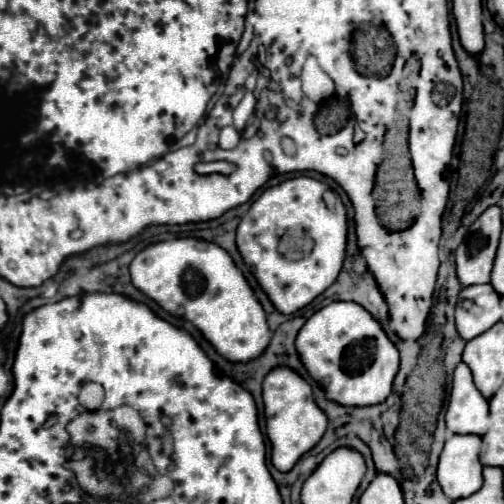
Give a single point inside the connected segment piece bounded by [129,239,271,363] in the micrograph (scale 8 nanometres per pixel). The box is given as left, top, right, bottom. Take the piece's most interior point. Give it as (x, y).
(197, 278)

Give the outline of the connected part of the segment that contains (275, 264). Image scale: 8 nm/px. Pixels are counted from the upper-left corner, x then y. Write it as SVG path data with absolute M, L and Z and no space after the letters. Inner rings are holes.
M311 177L287 179L275 187L265 189L253 201L247 215L241 219L241 223L237 227L237 249L243 257L243 263L249 265L257 283L267 293L267 297L275 305L275 309L285 315L291 315L291 313L303 309L305 305L309 305L317 295L321 295L337 279L343 259L345 259L345 245L347 245L347 213L345 213L343 203L335 191L331 191L325 183L311 179ZM287 229L307 229L307 233L311 233L311 239L315 241L315 249L303 261L287 261L287 259L279 257L277 243L279 243L279 237Z

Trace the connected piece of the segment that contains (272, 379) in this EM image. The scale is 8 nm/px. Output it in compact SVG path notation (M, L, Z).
M289 367L273 369L263 381L263 403L265 403L265 429L271 441L271 465L287 473L293 469L297 459L313 449L327 429L325 413L315 405L313 391L305 379L301 379Z

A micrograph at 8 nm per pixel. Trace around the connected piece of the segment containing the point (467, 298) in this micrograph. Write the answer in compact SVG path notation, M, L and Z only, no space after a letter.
M491 285L463 287L455 307L455 325L463 341L485 333L501 319L501 297Z

